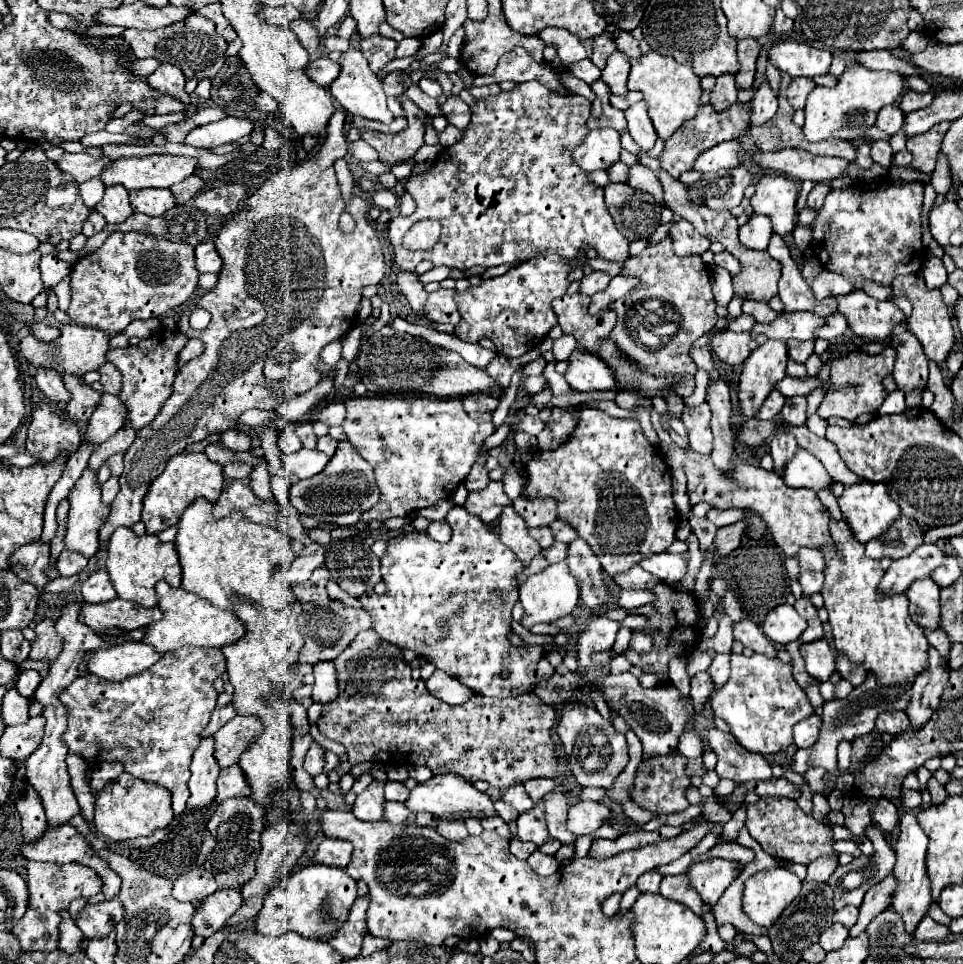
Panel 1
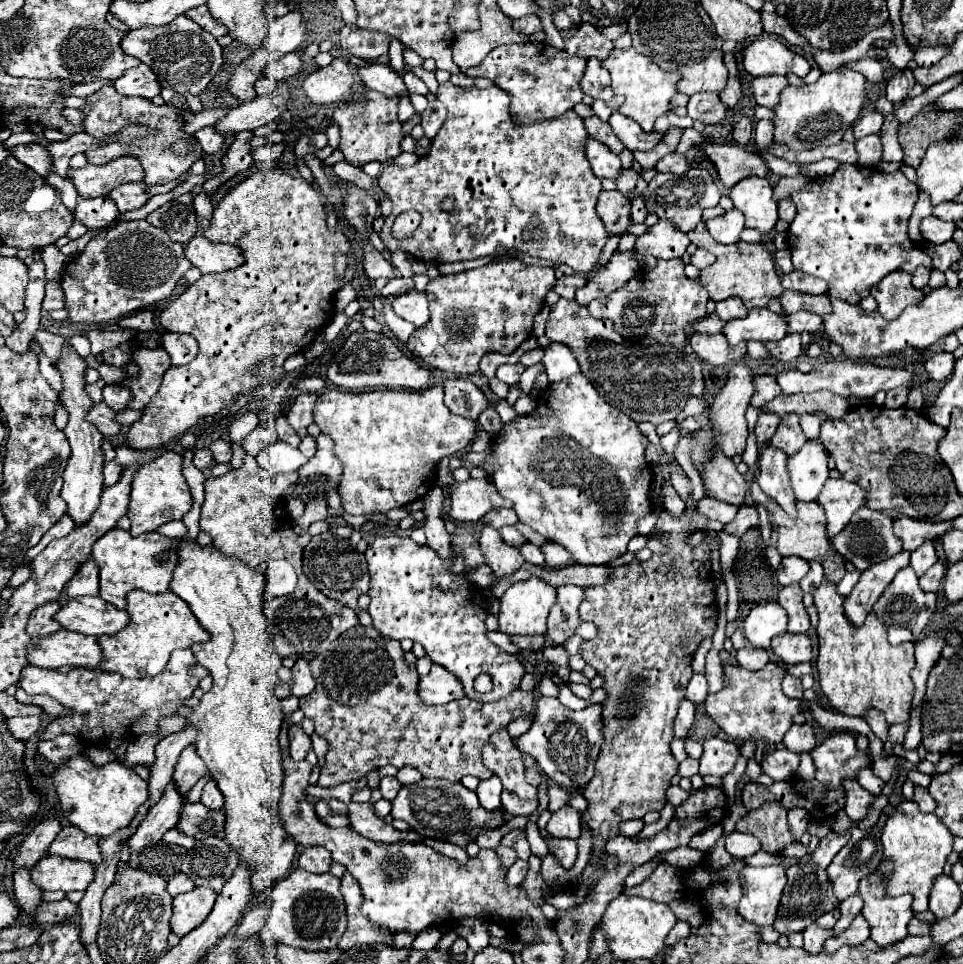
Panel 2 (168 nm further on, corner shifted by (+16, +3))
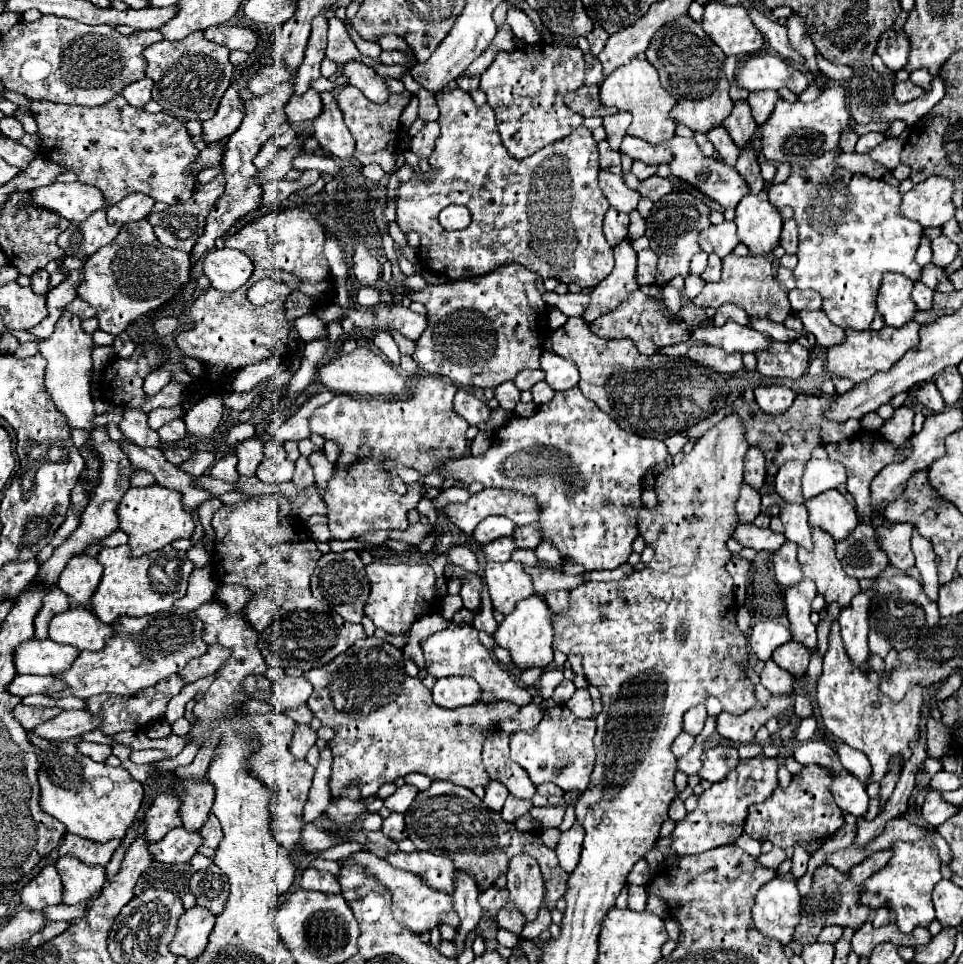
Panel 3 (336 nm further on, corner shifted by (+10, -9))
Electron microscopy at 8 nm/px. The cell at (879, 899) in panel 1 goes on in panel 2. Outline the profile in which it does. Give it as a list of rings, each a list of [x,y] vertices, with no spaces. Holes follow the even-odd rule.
[[[858,893],[844,899],[844,903],[840,903],[840,919],[834,925],[834,933],[844,931],[854,921],[854,917],[860,915],[860,911],[862,911],[862,897]]]

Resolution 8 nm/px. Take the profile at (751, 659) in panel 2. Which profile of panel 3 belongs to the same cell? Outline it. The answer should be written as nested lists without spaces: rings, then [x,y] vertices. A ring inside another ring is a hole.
[[[772,659],[766,663],[764,671],[760,673],[760,683],[772,693],[772,695],[790,695],[794,691],[794,675],[788,671],[782,671]]]

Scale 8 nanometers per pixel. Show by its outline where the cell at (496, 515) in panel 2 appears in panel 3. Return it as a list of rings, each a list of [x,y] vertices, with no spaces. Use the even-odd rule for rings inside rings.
[[[490,517],[490,519],[484,519],[478,523],[478,527],[474,529],[472,537],[484,545],[484,543],[490,543],[494,539],[500,539],[500,537],[508,537],[512,535],[514,531],[514,523],[506,517]]]

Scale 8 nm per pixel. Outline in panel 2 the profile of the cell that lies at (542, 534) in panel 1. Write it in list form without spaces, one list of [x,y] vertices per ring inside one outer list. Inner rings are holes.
[[[504,527],[500,529],[502,533],[502,539],[508,543],[508,545],[514,545],[514,547],[520,547],[526,543],[526,539],[520,535],[520,531],[516,527]]]

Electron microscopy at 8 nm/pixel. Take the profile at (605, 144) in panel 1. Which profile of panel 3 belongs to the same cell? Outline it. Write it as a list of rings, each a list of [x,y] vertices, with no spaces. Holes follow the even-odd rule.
[[[600,171],[600,189],[606,195],[610,207],[622,213],[632,213],[640,201],[640,195],[624,185],[622,175],[610,175],[608,171]]]

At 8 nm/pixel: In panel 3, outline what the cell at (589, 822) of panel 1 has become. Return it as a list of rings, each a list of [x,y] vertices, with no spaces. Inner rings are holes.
[[[574,823],[568,831],[562,833],[560,843],[556,847],[556,855],[560,861],[560,867],[566,873],[572,873],[574,867],[578,865],[580,859],[580,851],[582,851],[582,839],[584,839],[584,831],[580,823]]]

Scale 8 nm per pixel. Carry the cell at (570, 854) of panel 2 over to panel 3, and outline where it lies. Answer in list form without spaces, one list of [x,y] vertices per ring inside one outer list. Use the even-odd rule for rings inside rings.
[[[434,781],[430,789],[420,791],[410,809],[406,811],[406,831],[418,851],[450,855],[458,871],[468,873],[476,881],[480,891],[490,889],[500,875],[506,875],[508,863],[514,855],[526,853],[538,861],[540,871],[544,875],[546,909],[552,911],[556,907],[556,901],[566,893],[568,873],[560,869],[556,853],[542,843],[540,833],[518,831],[516,825],[506,823],[498,811],[484,809],[482,799],[478,799],[466,787],[458,787],[450,781]]]

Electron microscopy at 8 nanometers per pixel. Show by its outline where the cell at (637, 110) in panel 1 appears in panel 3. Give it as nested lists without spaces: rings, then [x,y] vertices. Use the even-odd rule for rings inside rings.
[[[626,135],[624,141],[622,141],[620,151],[626,153],[626,155],[630,155],[632,159],[644,161],[646,165],[662,165],[662,163],[666,163],[672,169],[672,177],[686,181],[694,189],[702,191],[706,197],[710,197],[716,203],[720,203],[724,209],[728,209],[728,207],[734,209],[740,203],[740,199],[750,193],[750,189],[746,187],[746,183],[742,183],[742,177],[738,175],[738,171],[734,167],[728,167],[726,163],[716,161],[714,157],[704,157],[700,153],[700,149],[698,149],[698,145],[696,145],[694,139],[684,139],[684,137],[676,137],[674,135],[668,141],[652,145],[648,141],[638,139],[638,137]]]

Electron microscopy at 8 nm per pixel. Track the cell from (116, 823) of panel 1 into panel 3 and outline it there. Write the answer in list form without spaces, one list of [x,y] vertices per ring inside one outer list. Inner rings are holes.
[[[70,741],[54,743],[52,749],[40,753],[38,761],[40,809],[62,821],[68,827],[68,833],[104,843],[122,839],[126,829],[136,821],[144,789],[124,767],[110,767],[106,763],[94,763],[90,757],[80,757],[76,745]]]

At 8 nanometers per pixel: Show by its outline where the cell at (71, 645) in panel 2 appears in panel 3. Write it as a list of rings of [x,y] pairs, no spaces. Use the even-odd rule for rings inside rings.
[[[32,637],[14,649],[14,667],[20,675],[56,675],[58,671],[66,671],[76,655],[76,647]]]

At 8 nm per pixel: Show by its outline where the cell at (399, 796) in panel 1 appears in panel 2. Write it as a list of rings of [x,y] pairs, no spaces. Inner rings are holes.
[[[384,777],[384,779],[380,781],[382,797],[384,797],[384,799],[388,799],[388,801],[392,801],[392,799],[398,795],[400,787],[402,787],[402,785],[398,783],[398,779],[396,779],[396,777]]]

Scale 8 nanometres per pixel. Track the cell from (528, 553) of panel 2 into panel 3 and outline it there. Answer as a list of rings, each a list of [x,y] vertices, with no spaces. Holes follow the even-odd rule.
[[[516,549],[510,559],[518,561],[522,565],[536,565],[538,563],[538,559],[536,559],[536,555],[534,555],[532,549]]]

